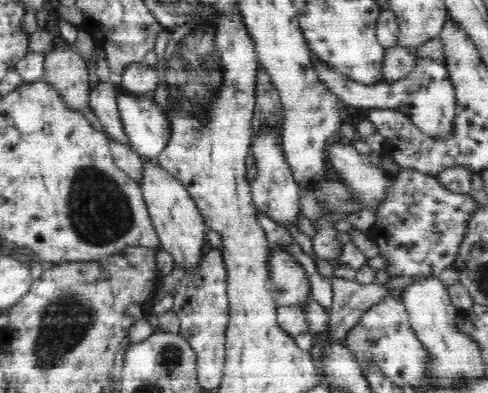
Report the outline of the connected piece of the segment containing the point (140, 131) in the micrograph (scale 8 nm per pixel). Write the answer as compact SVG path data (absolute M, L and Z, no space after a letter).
M120 92L117 106L129 146L142 158L159 157L168 145L170 127L165 113L146 96L136 99L136 95Z

